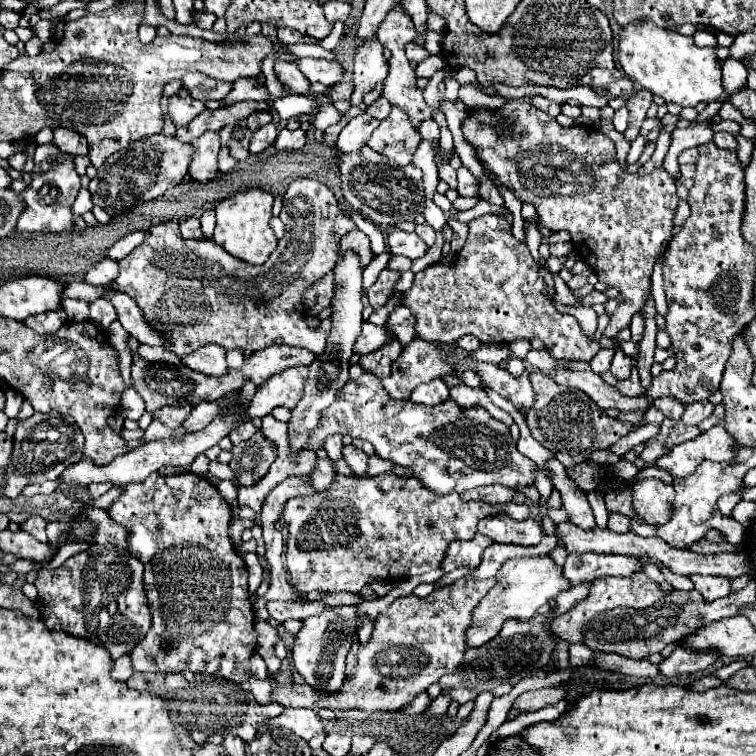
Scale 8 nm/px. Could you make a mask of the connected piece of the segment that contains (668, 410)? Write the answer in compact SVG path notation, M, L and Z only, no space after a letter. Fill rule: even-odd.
M656 398L656 400L654 400L654 406L656 406L658 410L662 410L664 416L668 416L668 418L672 418L672 420L680 420L680 416L682 416L682 412L684 412L684 404L678 402L676 398Z

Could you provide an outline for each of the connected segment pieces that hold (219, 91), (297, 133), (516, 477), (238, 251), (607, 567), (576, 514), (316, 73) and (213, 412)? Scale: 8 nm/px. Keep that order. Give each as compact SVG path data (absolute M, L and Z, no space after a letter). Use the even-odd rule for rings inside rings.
M186 74L186 78L182 78L182 86L190 92L192 98L208 102L208 100L222 100L230 92L232 82L206 78L204 74Z
M282 128L278 132L278 138L274 140L274 148L276 150L300 150L306 144L306 134L298 128L298 130L288 130Z
M364 372L356 380L350 380L344 386L342 394L338 394L338 400L334 402L334 406L326 410L326 418L322 420L322 426L318 426L318 430L314 430L314 434L310 436L310 450L320 450L328 434L350 434L352 438L362 438L372 442L376 456L412 468L414 476L436 494L448 494L448 492L462 494L470 488L488 486L488 484L524 488L524 486L532 486L536 476L536 464L516 450L516 444L510 438L510 430L502 422L494 420L482 406L462 408L452 398L446 398L446 402L440 402L436 406L420 406L410 400L392 400L386 394L378 376L368 372Z
M252 188L246 192L238 192L230 198L224 198L222 202L216 204L216 230L212 240L222 246L228 254L246 260L250 264L264 264L268 256L276 248L276 236L270 228L270 218L272 218L272 194Z
M568 554L564 566L564 578L568 578L570 586L578 586L582 582L590 582L602 576L632 576L642 572L644 564L656 564L660 570L666 566L650 556L624 556L624 554Z
M550 458L544 462L544 468L550 472L550 480L552 480L552 486L560 492L562 496L562 506L564 510L570 514L570 522L576 524L578 528L582 530L592 530L596 526L594 518L590 516L592 510L590 510L590 504L588 504L588 498L586 498L586 492L580 490L566 474L566 468L556 460L556 458Z
M302 58L298 60L298 68L308 78L310 84L320 82L324 86L332 86L332 84L342 82L342 76L344 76L344 68L338 62L328 62L328 60Z
M202 402L198 406L194 406L194 410L190 412L190 416L184 420L182 428L188 432L198 432L204 430L206 424L210 424L210 420L214 420L214 416L222 414L222 406L218 402Z

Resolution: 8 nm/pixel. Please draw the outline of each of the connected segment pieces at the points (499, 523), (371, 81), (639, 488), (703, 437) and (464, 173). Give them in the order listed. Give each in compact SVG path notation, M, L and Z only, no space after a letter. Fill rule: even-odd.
M510 516L484 518L478 524L478 532L492 538L494 542L504 542L504 544L536 546L542 540L542 528L532 518L528 518L524 522L516 522Z
M378 38L366 40L356 52L354 52L354 72L352 80L356 82L356 90L350 98L352 106L358 106L362 102L362 96L370 92L378 82L382 82L388 74L388 62L382 56L382 44Z
M640 480L632 488L632 506L636 514L640 514L648 524L666 522L666 514L670 514L670 504L674 500L674 486L664 484L660 480Z
M712 426L708 432L702 432L698 438L682 442L672 448L670 454L658 458L658 466L672 472L674 478L684 478L692 474L696 466L704 460L712 462L732 462L734 460L736 440L726 432L724 426Z
M464 166L458 170L458 188L456 190L460 196L476 196L478 194L478 182Z

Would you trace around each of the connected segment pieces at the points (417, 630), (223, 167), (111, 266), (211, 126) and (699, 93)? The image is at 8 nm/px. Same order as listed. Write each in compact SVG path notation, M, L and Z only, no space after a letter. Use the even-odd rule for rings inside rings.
M460 578L450 586L436 588L426 598L418 598L414 594L406 598L396 598L386 610L382 610L374 624L372 640L366 646L360 646L358 664L354 668L354 676L350 682L342 686L334 698L326 698L326 694L314 694L310 686L296 682L282 682L270 678L272 696L270 700L280 706L292 708L330 708L336 714L346 710L360 710L368 716L378 716L384 710L400 710L400 706L412 702L412 698L434 682L438 682L444 674L452 674L462 662L466 652L466 626L470 626L470 610L484 598L484 594L494 586L494 578L476 580L476 578Z
M222 146L220 154L218 154L218 170L220 172L230 172L234 166L236 166L236 160L230 156L230 150Z
M104 258L102 262L92 266L84 274L84 282L92 284L92 286L104 286L104 284L110 284L116 276L118 276L118 262L110 260L110 258Z
M246 100L246 102L236 102L230 106L222 106L218 110L204 110L202 114L198 114L188 126L178 128L178 138L182 142L194 140L198 138L198 134L206 132L206 130L220 130L236 120L248 118L252 112L272 112L268 102L254 102L254 100Z
M646 18L620 28L618 62L632 82L652 90L656 96L662 96L664 102L696 106L698 102L726 100L726 94L722 94L722 70L716 62L714 50L698 48L692 36L658 28Z

